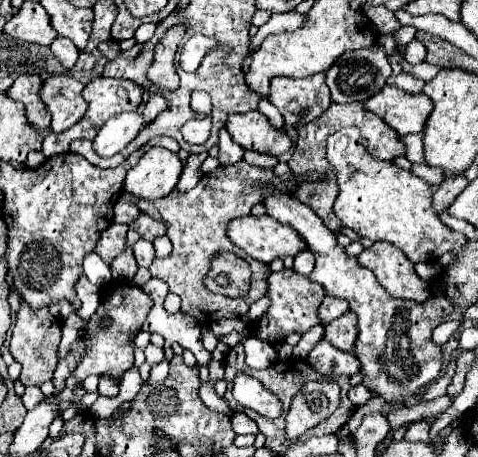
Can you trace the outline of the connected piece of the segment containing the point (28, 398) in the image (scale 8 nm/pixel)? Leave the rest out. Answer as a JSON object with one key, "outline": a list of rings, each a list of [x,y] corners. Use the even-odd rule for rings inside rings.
{"outline":[[[29,386],[29,388],[25,388],[25,394],[21,396],[21,400],[23,400],[25,408],[27,408],[27,410],[31,410],[31,408],[35,408],[35,404],[37,404],[37,402],[45,400],[45,394],[41,392],[41,388]]]}

